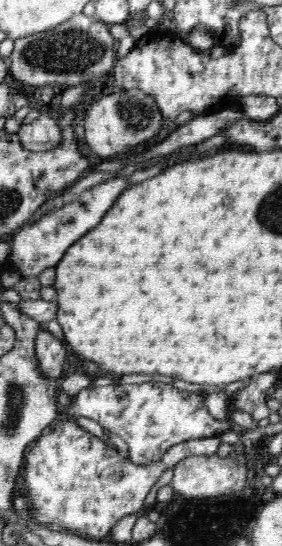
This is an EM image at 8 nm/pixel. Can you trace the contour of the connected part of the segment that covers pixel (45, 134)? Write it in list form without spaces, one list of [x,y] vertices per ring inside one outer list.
[[[45,112],[39,113],[39,117],[32,123],[22,124],[17,133],[23,147],[29,151],[47,151],[62,142],[61,128]]]

